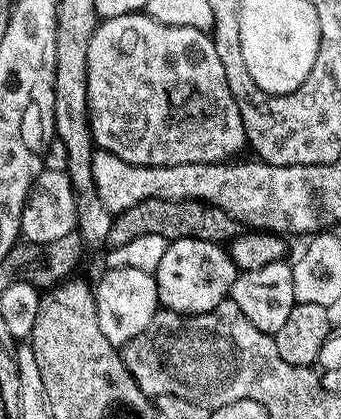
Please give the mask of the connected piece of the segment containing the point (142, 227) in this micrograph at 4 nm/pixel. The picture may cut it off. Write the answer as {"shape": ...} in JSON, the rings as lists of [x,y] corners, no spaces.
{"shape":[[[142,200],[142,204],[134,204],[134,208],[126,208],[121,214],[115,215],[112,227],[108,233],[109,247],[130,244],[130,240],[138,240],[142,236],[162,236],[169,240],[178,238],[193,238],[206,240],[217,244],[229,243],[237,234],[241,233],[240,223],[209,202],[195,202],[194,200]]]}

